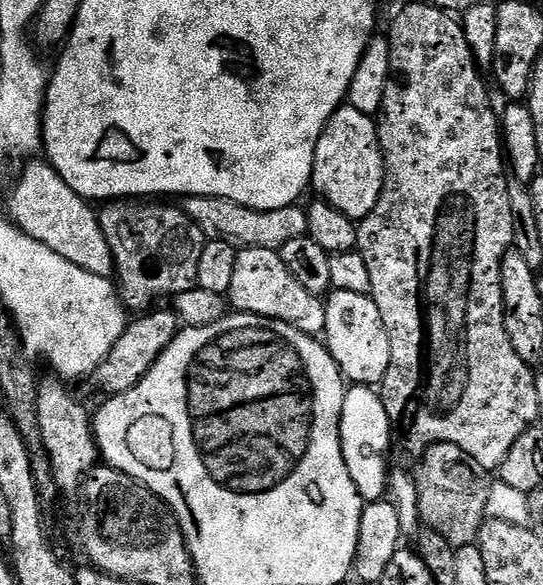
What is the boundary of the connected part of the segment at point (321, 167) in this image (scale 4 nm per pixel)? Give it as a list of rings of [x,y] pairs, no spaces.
[[[347,103],[342,104],[319,135],[313,160],[312,192],[331,203],[335,211],[343,211],[343,215],[359,223],[375,211],[384,182],[385,160],[381,154],[376,120],[363,115],[363,111],[355,111],[355,107]]]

